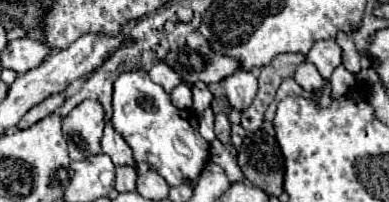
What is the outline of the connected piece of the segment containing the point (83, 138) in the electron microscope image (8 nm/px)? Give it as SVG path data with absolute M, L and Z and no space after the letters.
M97 101L79 103L63 119L63 135L69 145L71 161L93 157L101 151L101 135L105 127L105 115Z

